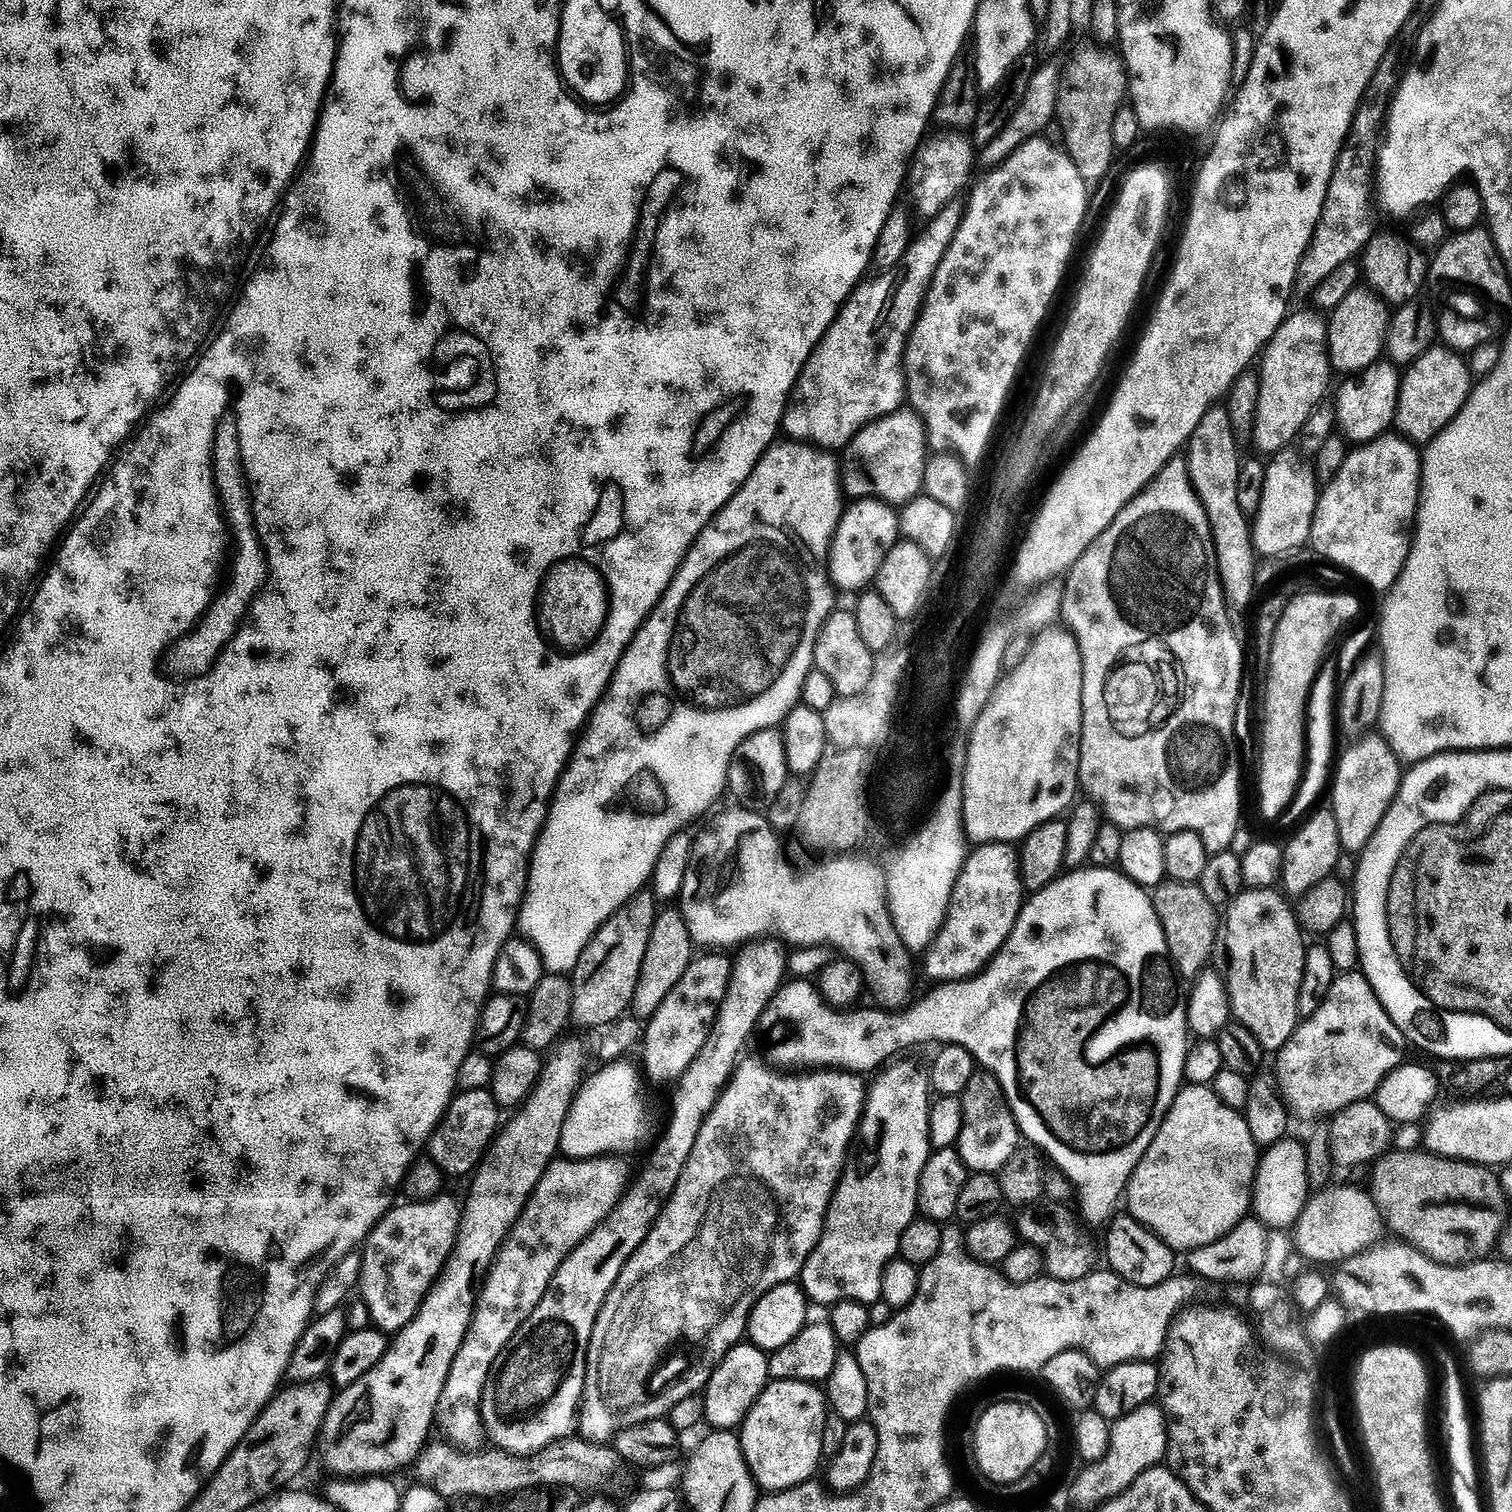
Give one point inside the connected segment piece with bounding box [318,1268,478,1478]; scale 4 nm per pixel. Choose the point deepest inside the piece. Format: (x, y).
(364, 1433)

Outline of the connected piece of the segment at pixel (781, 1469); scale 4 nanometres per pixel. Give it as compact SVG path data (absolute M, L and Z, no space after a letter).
M800 1380L769 1383L739 1425L743 1463L748 1463L751 1479L756 1484L760 1483L765 1493L782 1492L803 1485L803 1480L811 1474L810 1465L800 1464L800 1455L812 1456L814 1452L810 1440L810 1419L814 1412L812 1408L808 1409L808 1404L815 1402L816 1391L813 1385L803 1384Z

